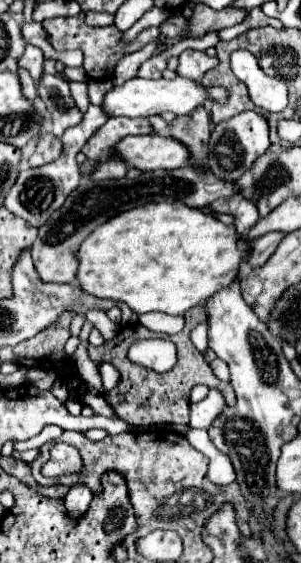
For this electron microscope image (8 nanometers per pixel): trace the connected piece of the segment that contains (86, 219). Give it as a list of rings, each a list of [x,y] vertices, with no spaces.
[[[188,165],[174,171],[148,171],[142,173],[138,179],[112,179],[94,183],[86,177],[82,177],[82,183],[66,197],[64,205],[54,211],[46,225],[40,227],[40,235],[32,245],[32,259],[36,265],[38,275],[44,281],[50,283],[72,283],[76,279],[78,271],[78,245],[94,231],[98,225],[106,223],[114,215],[134,209],[144,203],[156,203],[156,201],[180,201],[188,207],[206,207],[216,199],[232,197],[238,193],[238,187],[234,181],[218,179],[212,171],[204,171],[200,167]]]

